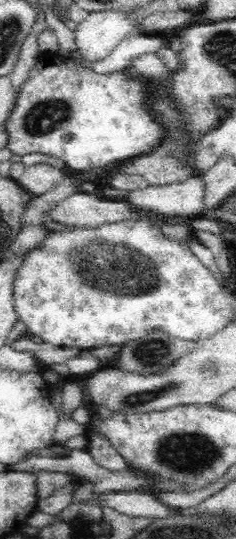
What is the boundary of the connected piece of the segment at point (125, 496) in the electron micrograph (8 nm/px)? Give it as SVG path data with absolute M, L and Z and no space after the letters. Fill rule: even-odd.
M147 492L103 493L97 496L101 508L110 508L129 517L160 519L171 515L171 508L155 500Z

